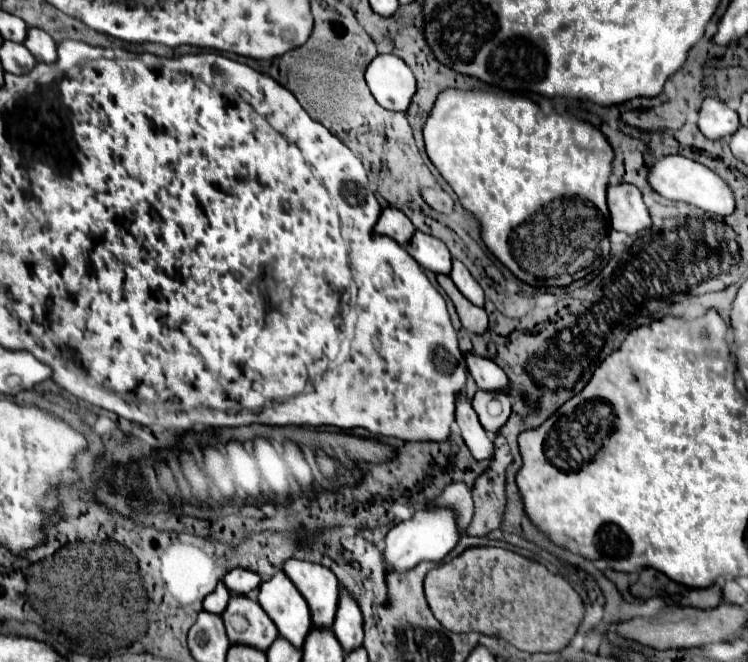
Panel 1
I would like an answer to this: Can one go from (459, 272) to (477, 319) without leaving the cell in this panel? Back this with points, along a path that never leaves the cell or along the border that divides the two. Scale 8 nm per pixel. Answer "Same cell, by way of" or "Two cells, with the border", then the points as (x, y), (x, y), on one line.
Two cells, with the border (449, 275), (455, 283), (456, 289), (459, 289), (459, 292), (468, 301), (472, 302), (472, 305), (483, 307)

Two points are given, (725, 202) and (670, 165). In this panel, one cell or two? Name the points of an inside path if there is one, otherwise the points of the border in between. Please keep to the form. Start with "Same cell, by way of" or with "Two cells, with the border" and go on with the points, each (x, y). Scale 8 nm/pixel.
Same cell, by way of (693, 189)

